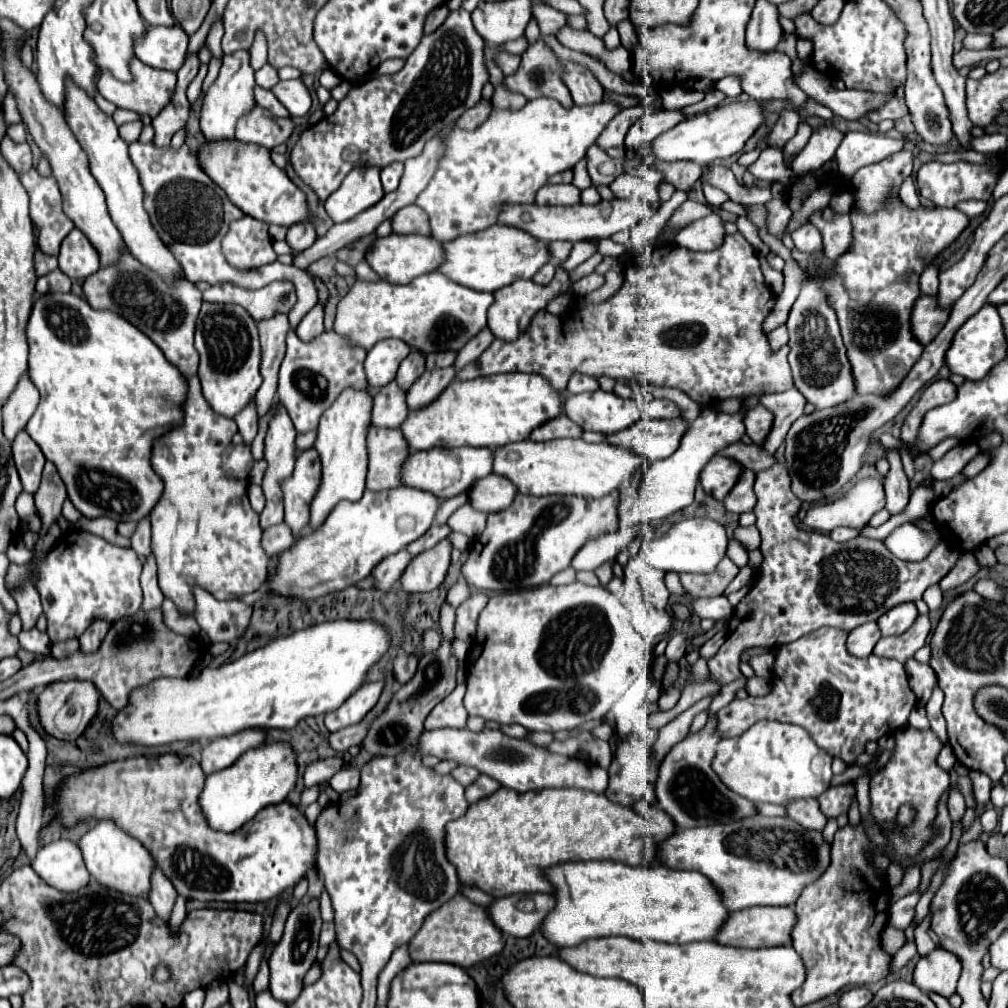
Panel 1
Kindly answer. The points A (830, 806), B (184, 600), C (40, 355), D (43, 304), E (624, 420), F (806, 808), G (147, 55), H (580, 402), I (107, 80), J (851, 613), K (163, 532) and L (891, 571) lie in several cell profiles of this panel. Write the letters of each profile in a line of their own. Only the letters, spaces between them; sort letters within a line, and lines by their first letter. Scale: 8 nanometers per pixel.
A
B K
C D
E H
F
G
I
J L

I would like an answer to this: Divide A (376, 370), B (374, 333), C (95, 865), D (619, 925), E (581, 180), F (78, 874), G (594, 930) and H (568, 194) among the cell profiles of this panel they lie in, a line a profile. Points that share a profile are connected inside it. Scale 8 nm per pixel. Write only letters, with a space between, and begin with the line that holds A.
A
B
C
D G
E
F
H

